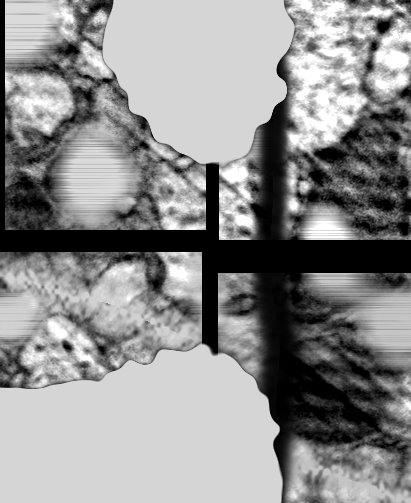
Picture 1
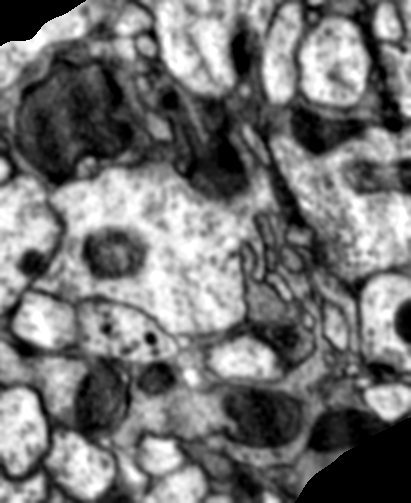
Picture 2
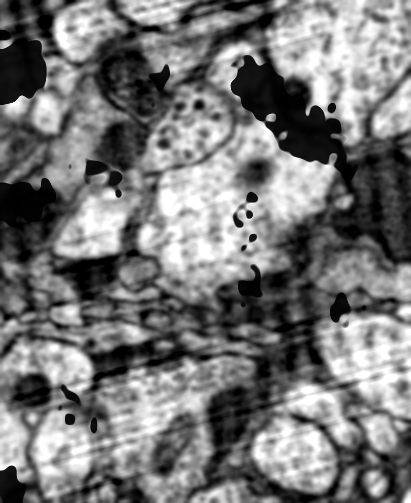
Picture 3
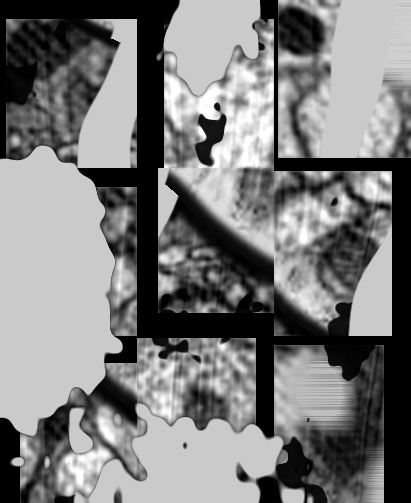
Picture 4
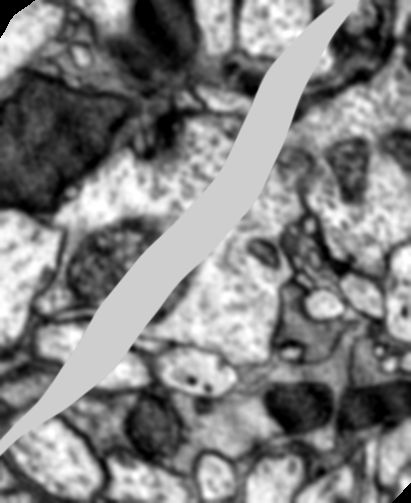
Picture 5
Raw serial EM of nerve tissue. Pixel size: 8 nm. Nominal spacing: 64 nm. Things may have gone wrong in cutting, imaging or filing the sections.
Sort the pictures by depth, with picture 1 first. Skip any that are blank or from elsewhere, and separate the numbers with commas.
1, 5, 4, 2, 3

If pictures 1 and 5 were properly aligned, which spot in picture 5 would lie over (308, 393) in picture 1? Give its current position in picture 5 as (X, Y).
(166, 46)

